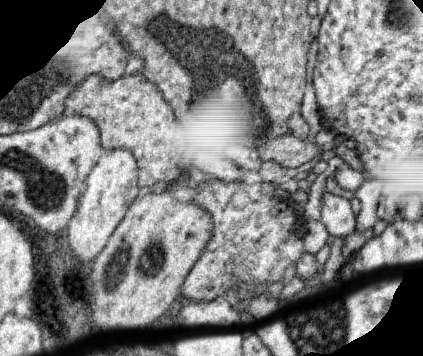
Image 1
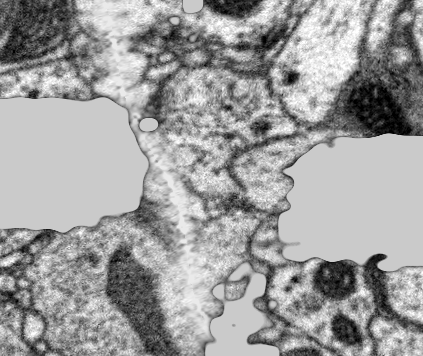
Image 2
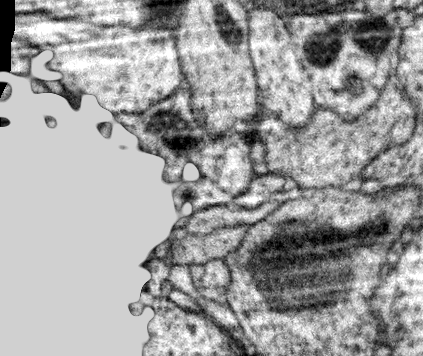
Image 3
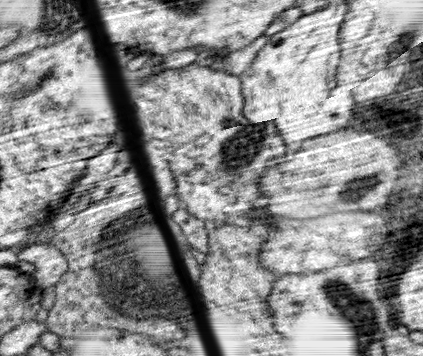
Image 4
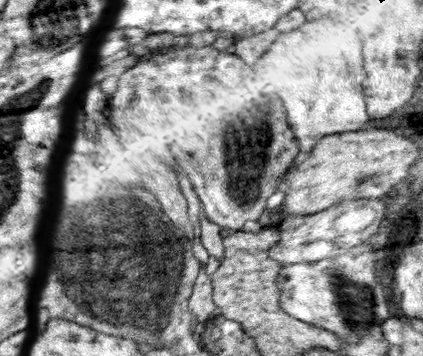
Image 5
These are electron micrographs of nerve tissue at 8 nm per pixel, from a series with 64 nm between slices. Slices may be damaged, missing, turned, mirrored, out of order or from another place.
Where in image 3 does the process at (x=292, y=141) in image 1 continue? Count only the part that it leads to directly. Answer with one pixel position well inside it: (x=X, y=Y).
(x=197, y=247)

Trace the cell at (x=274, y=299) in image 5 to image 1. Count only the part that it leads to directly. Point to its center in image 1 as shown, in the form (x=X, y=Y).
(x=126, y=113)

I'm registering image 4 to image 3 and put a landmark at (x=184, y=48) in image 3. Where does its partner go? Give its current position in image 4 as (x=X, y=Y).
(x=326, y=140)

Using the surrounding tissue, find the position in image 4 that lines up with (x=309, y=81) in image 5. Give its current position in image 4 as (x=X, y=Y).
(x=278, y=101)

